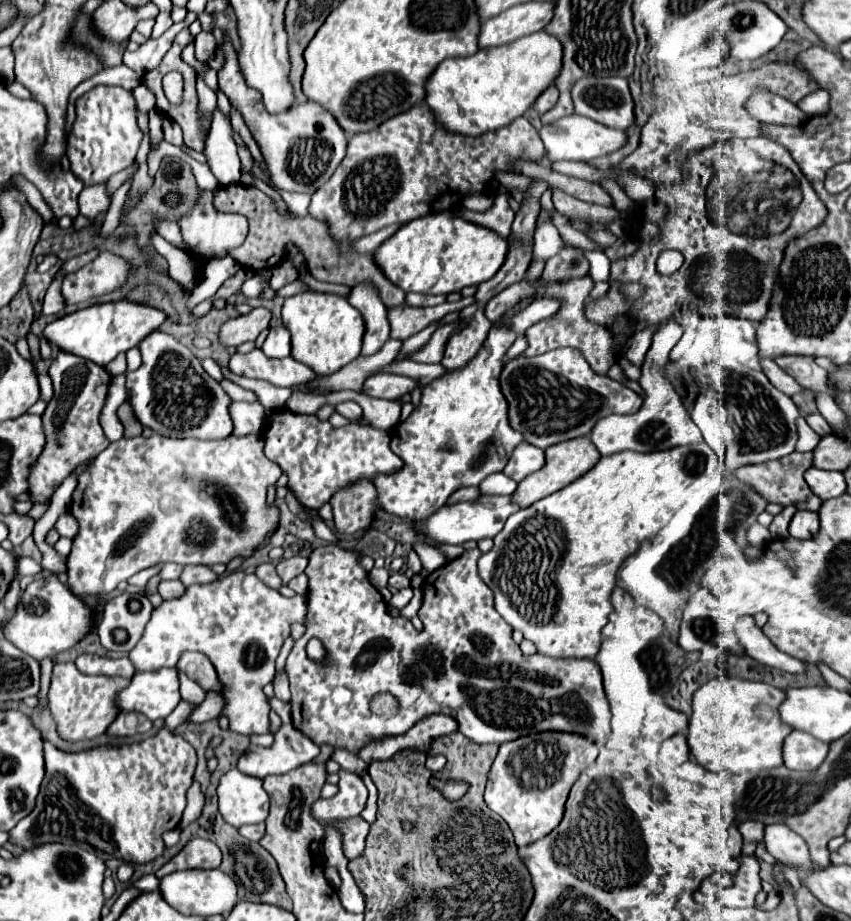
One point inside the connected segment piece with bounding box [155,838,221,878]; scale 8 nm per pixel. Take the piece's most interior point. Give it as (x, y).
(199, 853)

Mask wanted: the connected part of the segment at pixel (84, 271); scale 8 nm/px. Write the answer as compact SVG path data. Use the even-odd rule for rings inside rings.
M101 252L93 262L85 264L73 274L67 274L61 284L65 304L79 304L91 296L101 296L119 288L129 274L129 264L111 254Z

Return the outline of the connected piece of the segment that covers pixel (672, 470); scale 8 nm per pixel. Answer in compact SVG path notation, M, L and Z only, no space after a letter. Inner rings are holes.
M709 444L677 446L677 448L671 448L671 450L649 452L649 454L619 452L619 454L601 458L599 464L595 464L595 468L591 468L587 474L583 474L581 478L577 478L575 482L571 482L563 490L559 490L551 496L545 496L543 500L537 500L535 504L515 512L511 518L507 518L505 528L495 536L493 550L479 558L479 576L495 592L497 612L513 628L519 628L527 640L533 640L533 644L537 646L537 652L543 654L543 656L551 656L551 658L595 658L595 654L599 652L599 646L601 646L601 628L607 624L607 616L613 610L613 606L609 602L609 596L611 596L611 590L615 588L615 572L617 572L619 564L623 562L623 558L627 558L627 554L633 554L645 538L655 536L671 520L671 516L677 512L677 508L683 506L683 502L687 498L687 492L695 490L699 486L699 482L707 482L711 476L715 476L719 472L719 464L721 462L719 462L717 454L713 452L713 448Z

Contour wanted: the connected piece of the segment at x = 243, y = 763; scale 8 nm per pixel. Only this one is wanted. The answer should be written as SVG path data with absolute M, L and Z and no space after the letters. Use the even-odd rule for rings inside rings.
M283 724L275 734L275 742L269 748L249 746L239 758L237 768L249 776L265 778L269 774L283 774L301 764L307 764L319 756L319 746L305 734L299 734L295 726Z

